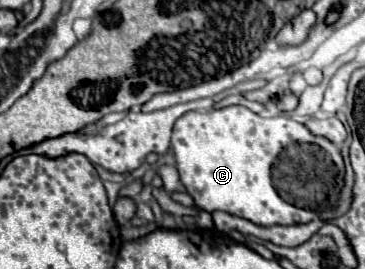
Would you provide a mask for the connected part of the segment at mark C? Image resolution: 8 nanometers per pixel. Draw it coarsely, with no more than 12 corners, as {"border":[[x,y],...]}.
{"border":[[239,105],[171,147],[197,211],[261,227],[335,205],[331,141]]}

